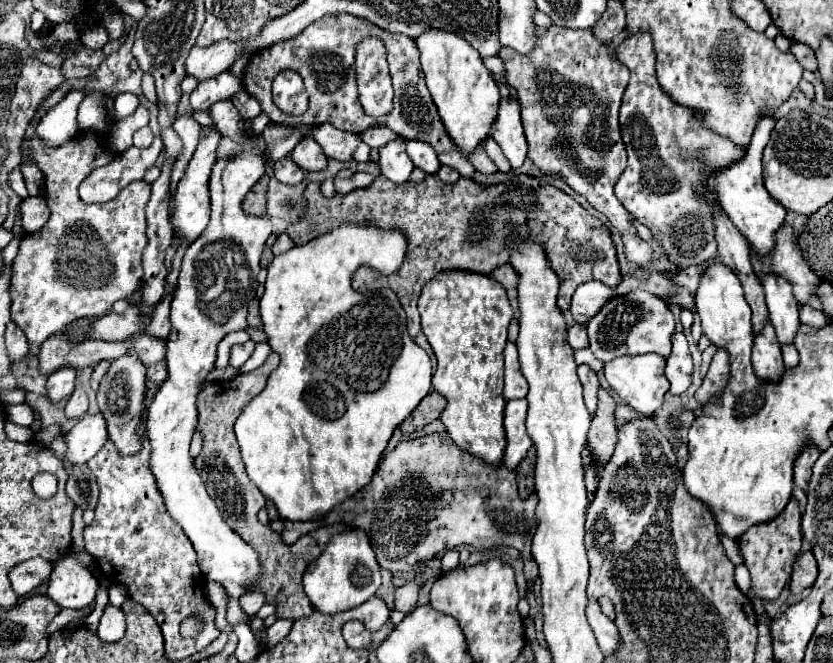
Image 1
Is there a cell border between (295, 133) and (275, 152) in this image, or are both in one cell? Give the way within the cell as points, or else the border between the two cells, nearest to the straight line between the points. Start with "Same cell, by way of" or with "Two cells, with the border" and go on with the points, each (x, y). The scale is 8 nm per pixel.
Same cell, by way of (287, 144)

